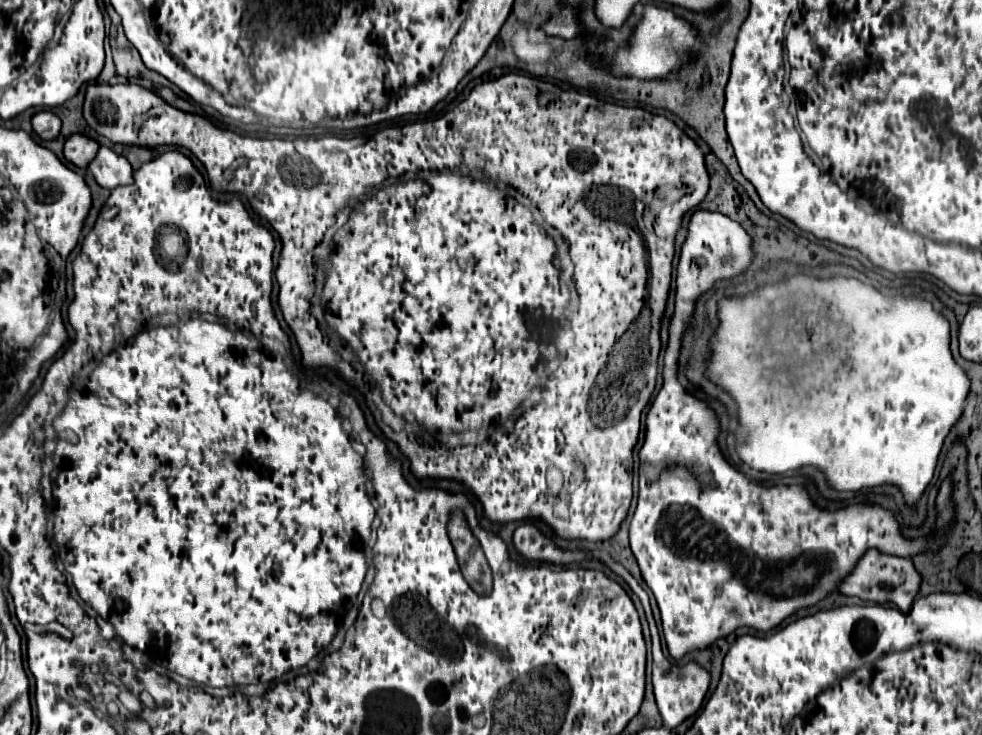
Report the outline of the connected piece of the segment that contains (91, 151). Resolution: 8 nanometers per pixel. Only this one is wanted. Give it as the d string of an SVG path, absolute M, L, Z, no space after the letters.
M72 135L72 137L68 137L68 141L64 145L64 155L76 167L84 169L96 157L98 149L100 149L100 145L94 139L90 139L86 135Z

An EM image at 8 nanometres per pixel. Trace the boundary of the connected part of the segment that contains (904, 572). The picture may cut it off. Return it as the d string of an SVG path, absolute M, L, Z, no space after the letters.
M870 549L860 559L854 573L848 579L844 579L844 583L840 585L840 593L856 595L864 601L874 601L874 603L894 603L900 611L908 611L914 597L920 591L920 583L922 583L922 575L914 567L912 559L892 557L892 555L884 555L876 549Z

